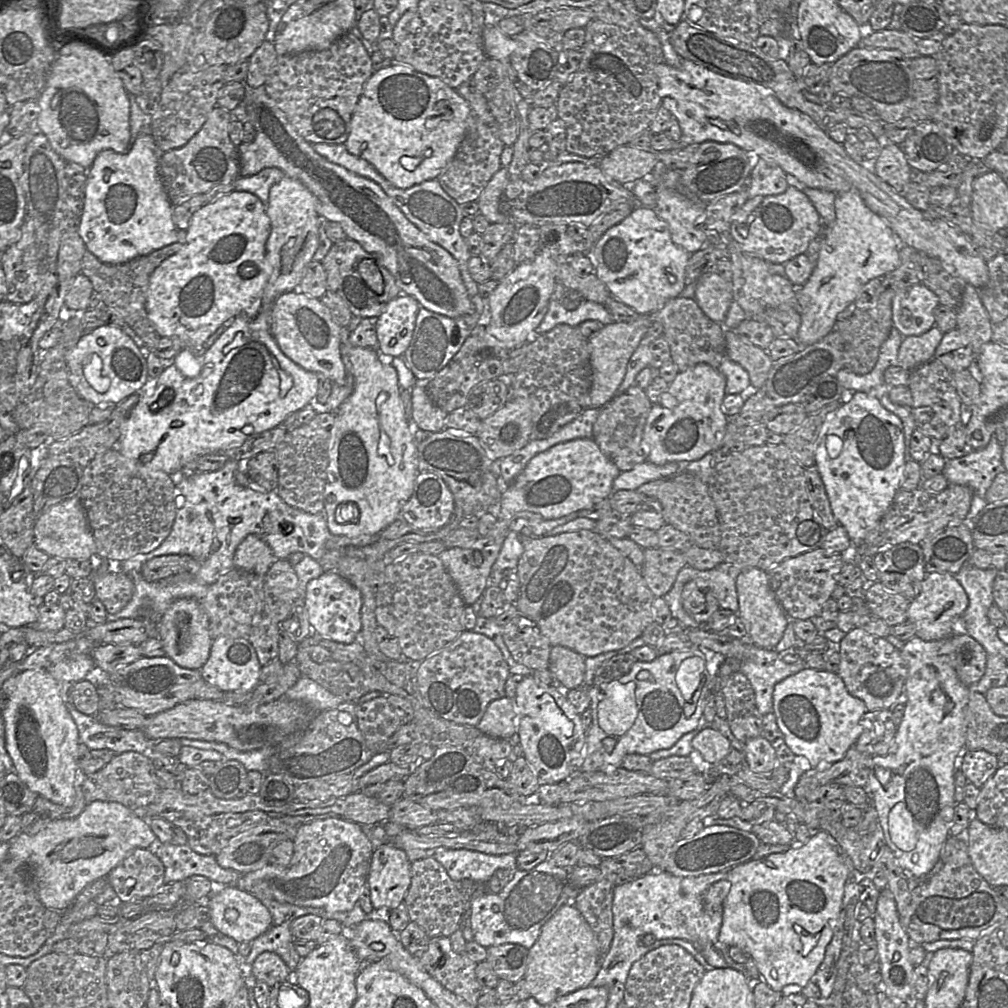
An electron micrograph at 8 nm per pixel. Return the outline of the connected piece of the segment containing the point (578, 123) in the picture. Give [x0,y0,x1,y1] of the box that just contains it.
[556,18,664,157]

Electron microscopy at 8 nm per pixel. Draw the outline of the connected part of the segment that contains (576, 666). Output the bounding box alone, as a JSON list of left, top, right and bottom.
[549,646,585,691]

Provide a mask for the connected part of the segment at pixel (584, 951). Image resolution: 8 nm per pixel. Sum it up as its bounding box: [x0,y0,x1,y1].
[524,903,601,1005]

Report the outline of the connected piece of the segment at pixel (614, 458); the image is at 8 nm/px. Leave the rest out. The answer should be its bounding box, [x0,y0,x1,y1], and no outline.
[593,386,652,472]

